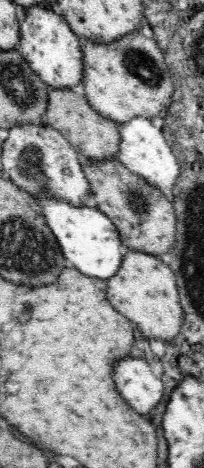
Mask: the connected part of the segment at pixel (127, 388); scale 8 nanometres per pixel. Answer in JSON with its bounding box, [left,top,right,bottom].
[114,358,164,415]

